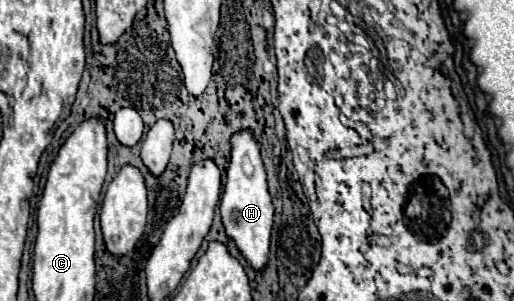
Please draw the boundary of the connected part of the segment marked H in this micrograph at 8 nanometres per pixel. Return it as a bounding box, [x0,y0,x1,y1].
[220,130,274,270]

